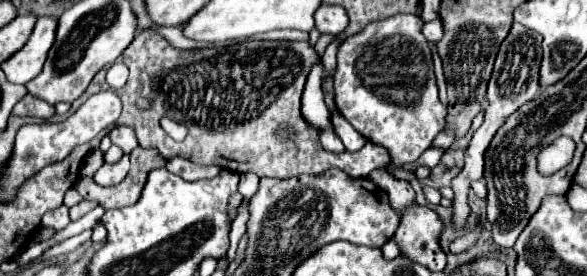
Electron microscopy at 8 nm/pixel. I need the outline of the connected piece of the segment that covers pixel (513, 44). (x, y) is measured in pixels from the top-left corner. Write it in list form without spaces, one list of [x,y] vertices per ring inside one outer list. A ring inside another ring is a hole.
[[[517,21],[513,23],[509,35],[505,37],[505,41],[499,47],[497,59],[495,59],[495,69],[489,81],[489,89],[487,89],[487,109],[485,109],[485,121],[483,125],[475,131],[467,151],[465,151],[465,167],[461,169],[461,173],[453,179],[451,187],[455,191],[455,199],[453,199],[453,209],[455,209],[455,217],[453,223],[457,227],[463,227],[467,217],[469,217],[469,205],[467,205],[467,191],[473,179],[481,179],[483,177],[483,155],[493,139],[493,135],[497,133],[497,129],[507,121],[507,117],[519,109],[523,103],[531,101],[535,97],[535,93],[539,91],[539,65],[541,65],[541,35],[537,31],[531,31],[523,25],[519,25]]]

